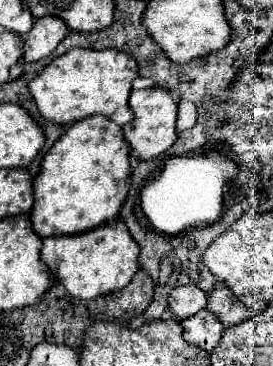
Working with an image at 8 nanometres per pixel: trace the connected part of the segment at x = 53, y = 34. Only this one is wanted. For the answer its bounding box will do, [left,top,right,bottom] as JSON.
[22,17,68,61]

